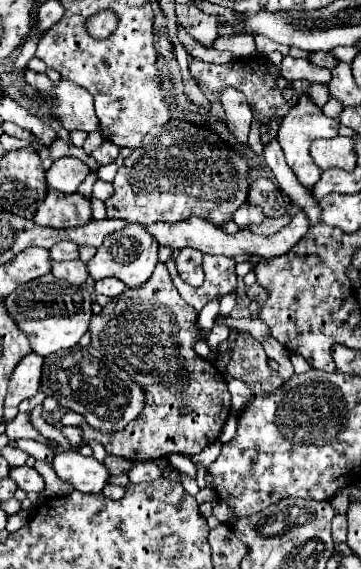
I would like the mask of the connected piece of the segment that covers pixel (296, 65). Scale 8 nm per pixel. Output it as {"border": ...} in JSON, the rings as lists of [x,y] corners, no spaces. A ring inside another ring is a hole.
{"border":[[[291,56],[283,58],[281,76],[287,78],[289,82],[295,82],[295,80],[309,80],[309,82],[321,82],[321,84],[331,82],[331,70],[321,68],[309,60],[297,60]]]}

